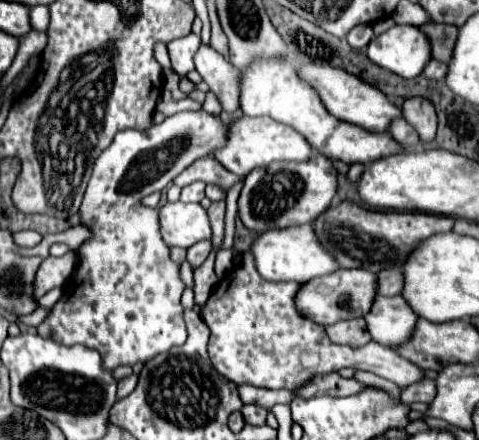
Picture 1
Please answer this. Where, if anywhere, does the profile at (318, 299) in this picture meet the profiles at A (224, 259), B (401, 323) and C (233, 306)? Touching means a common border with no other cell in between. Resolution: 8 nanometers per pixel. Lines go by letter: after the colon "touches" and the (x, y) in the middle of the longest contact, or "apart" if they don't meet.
A: apart
B: touches (370, 307)
C: touches (301, 314)

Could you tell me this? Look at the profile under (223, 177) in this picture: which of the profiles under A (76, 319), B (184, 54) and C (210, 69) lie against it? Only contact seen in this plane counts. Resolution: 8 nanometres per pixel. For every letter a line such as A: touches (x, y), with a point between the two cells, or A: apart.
A: touches (188, 166)
B: apart
C: apart

